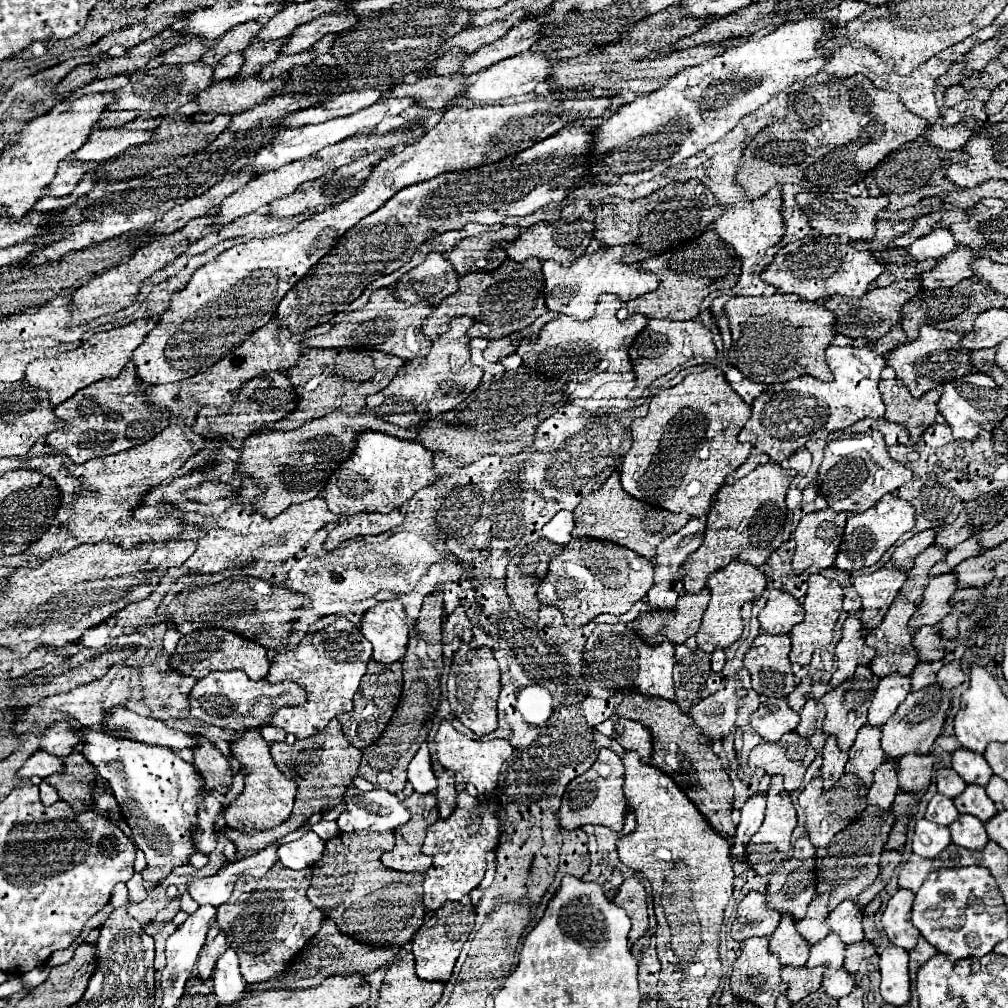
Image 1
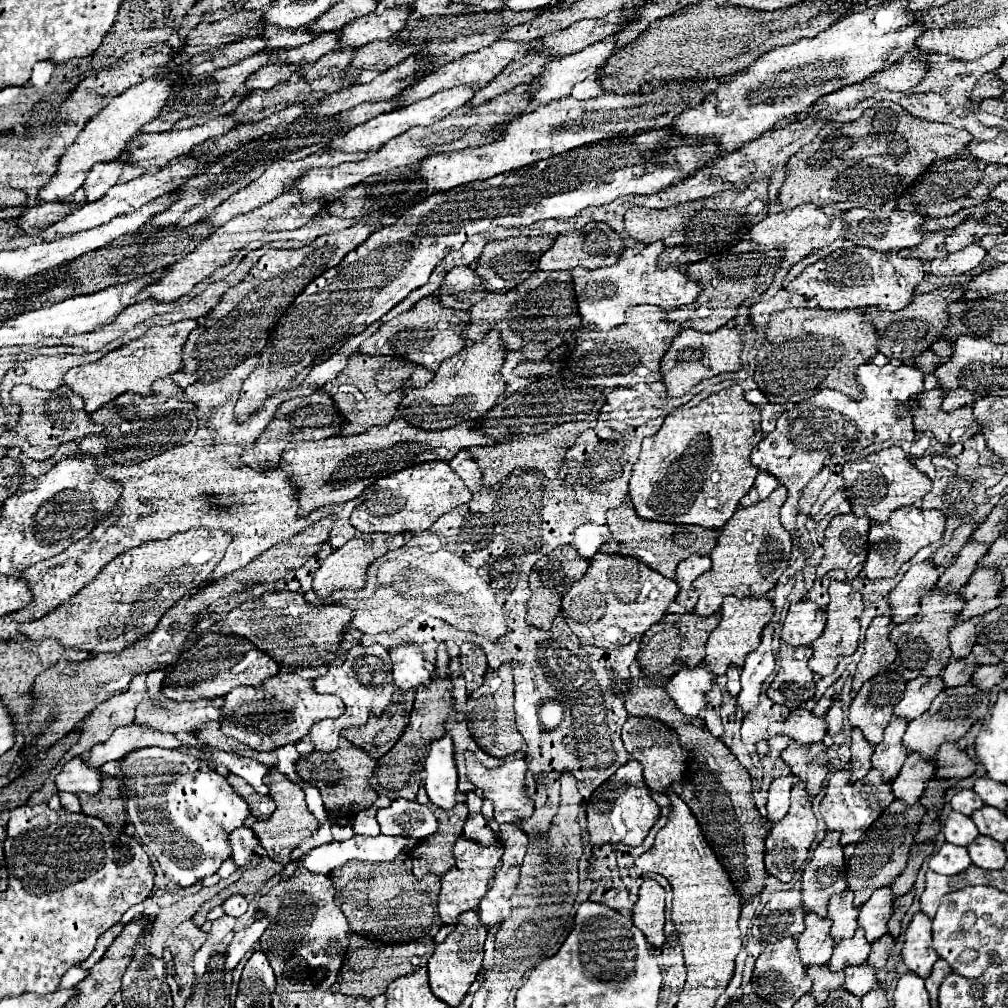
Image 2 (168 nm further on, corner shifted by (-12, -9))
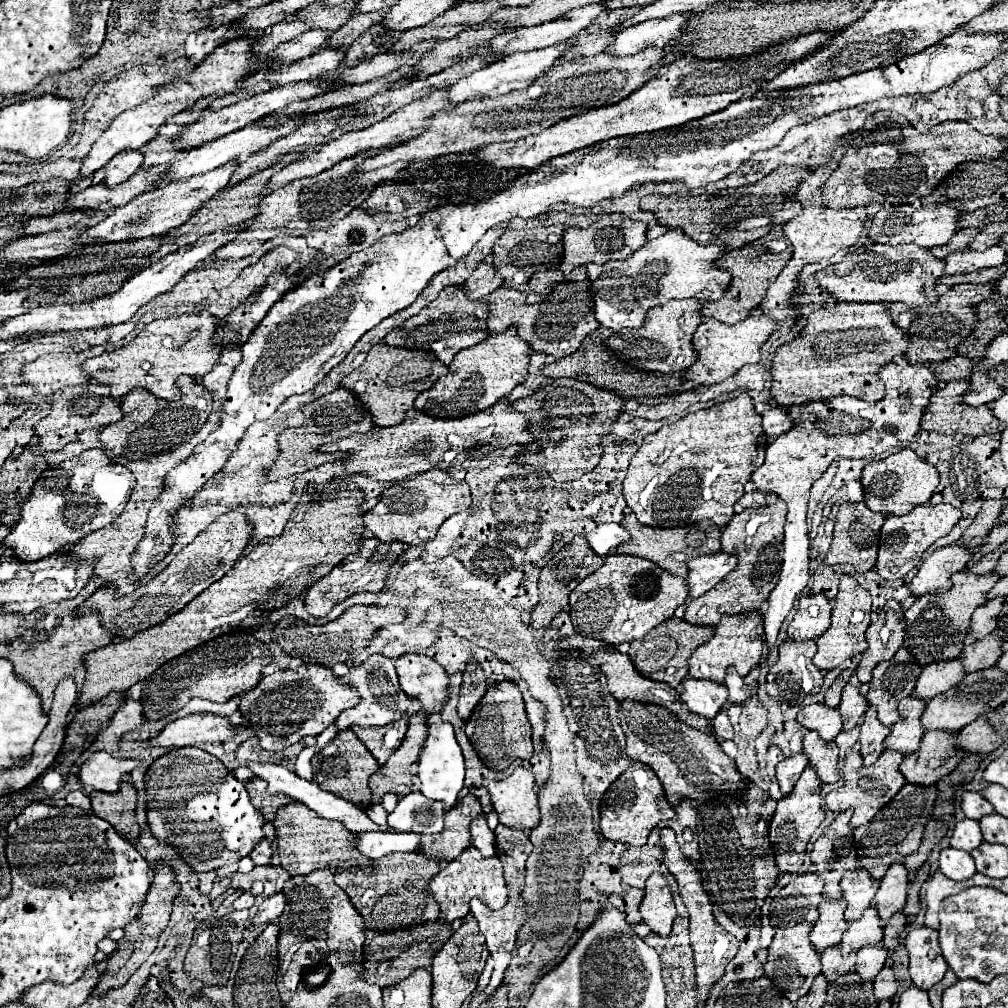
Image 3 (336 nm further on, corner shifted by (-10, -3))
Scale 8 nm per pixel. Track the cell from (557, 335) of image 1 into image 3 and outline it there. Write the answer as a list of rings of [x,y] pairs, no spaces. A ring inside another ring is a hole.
[[[682,299],[682,301],[664,303],[656,307],[654,311],[650,311],[652,315],[648,317],[642,329],[622,329],[614,337],[610,337],[606,345],[624,363],[632,367],[654,371],[654,373],[684,371],[698,359],[698,353],[694,351],[694,345],[692,345],[692,335],[694,335],[694,329],[698,329],[698,325],[704,321],[702,317],[704,305],[706,301],[700,301],[700,299]]]

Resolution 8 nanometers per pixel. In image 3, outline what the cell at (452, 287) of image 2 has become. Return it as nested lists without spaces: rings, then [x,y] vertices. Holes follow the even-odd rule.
[[[480,263],[478,269],[470,275],[470,279],[462,285],[470,299],[486,299],[498,287],[502,287],[502,277],[490,263]]]

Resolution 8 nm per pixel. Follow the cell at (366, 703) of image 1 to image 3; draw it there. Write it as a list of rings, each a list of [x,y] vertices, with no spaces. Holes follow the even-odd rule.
[[[402,715],[398,721],[386,727],[352,727],[358,739],[368,747],[374,759],[384,765],[388,757],[400,747],[408,729],[408,717]]]

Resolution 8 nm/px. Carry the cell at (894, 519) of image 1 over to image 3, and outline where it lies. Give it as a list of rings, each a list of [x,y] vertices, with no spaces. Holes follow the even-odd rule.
[[[920,505],[908,515],[888,515],[886,523],[882,525],[882,541],[880,541],[880,551],[878,551],[878,563],[876,571],[884,579],[900,579],[904,577],[912,567],[916,567],[922,559],[922,555],[928,551],[928,547],[948,535],[952,527],[962,519],[960,509],[952,505]]]

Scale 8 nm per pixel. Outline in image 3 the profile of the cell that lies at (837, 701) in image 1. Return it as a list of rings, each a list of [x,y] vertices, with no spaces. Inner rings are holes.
[[[904,647],[896,653],[896,657],[882,661],[874,669],[866,699],[878,709],[878,719],[884,725],[894,725],[898,721],[898,703],[914,693],[920,673],[922,665],[918,665]]]

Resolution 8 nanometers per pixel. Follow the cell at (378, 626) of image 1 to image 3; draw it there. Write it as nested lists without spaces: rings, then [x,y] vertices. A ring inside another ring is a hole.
[[[408,653],[396,659],[396,671],[402,691],[408,697],[418,699],[424,713],[438,713],[448,701],[450,679],[446,673],[436,673],[436,661],[430,663],[422,657],[414,657]]]

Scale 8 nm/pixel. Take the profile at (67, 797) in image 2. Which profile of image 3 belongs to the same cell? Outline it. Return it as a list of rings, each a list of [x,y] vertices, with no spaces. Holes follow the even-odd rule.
[[[72,791],[72,793],[68,793],[66,803],[68,803],[68,805],[82,807],[84,811],[90,811],[90,797],[88,797],[86,793],[82,793],[82,791]]]

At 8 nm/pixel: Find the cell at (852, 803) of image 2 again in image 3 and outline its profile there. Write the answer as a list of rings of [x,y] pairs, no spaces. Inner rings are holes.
[[[886,749],[878,761],[870,767],[864,767],[862,765],[862,755],[860,753],[848,753],[846,759],[844,759],[844,769],[842,769],[842,779],[844,779],[844,785],[836,791],[830,791],[824,801],[826,801],[826,807],[830,811],[846,811],[846,809],[854,809],[854,815],[852,815],[852,821],[850,821],[850,827],[860,827],[860,825],[866,825],[900,789],[902,785],[906,783],[904,775],[900,773],[898,765],[902,763],[904,755],[894,751],[894,749]]]

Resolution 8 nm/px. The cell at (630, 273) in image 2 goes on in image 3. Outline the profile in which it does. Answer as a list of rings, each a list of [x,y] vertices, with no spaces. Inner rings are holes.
[[[670,229],[662,237],[648,241],[642,249],[634,251],[630,259],[624,261],[608,261],[604,265],[586,265],[588,277],[590,277],[590,287],[594,291],[594,301],[596,301],[596,319],[600,325],[620,331],[624,327],[638,329],[646,321],[646,313],[662,303],[668,303],[672,299],[686,299],[686,297],[696,297],[696,299],[720,299],[724,295],[724,289],[730,285],[732,275],[728,275],[724,269],[718,265],[712,265],[716,259],[720,259],[728,249],[716,249],[716,243],[702,247],[696,241],[692,241],[688,235],[684,235],[682,229]]]

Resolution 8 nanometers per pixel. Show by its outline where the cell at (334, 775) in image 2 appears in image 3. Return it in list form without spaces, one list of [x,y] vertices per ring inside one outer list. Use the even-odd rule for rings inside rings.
[[[342,729],[324,749],[316,751],[314,757],[312,757],[314,781],[318,783],[318,787],[354,803],[360,809],[366,809],[370,805],[372,793],[370,793],[370,787],[368,787],[368,779],[378,769],[380,769],[378,761],[372,757],[372,753],[356,737],[356,733],[352,729]]]

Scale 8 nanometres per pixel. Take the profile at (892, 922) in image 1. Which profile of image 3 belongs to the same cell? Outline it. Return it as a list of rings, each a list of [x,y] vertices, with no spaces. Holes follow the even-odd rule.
[[[916,927],[906,937],[910,953],[910,977],[916,987],[928,991],[942,981],[948,965],[938,945],[938,933],[928,927]]]

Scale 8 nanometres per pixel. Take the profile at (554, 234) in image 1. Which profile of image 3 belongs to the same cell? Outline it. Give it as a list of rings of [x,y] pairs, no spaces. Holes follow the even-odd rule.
[[[612,213],[612,215],[602,215],[596,223],[592,223],[588,229],[580,227],[570,227],[564,233],[564,259],[560,263],[560,271],[570,273],[578,265],[586,263],[606,263],[606,261],[616,261],[616,259],[628,259],[634,251],[638,251],[644,245],[644,223],[634,221],[626,215]]]

